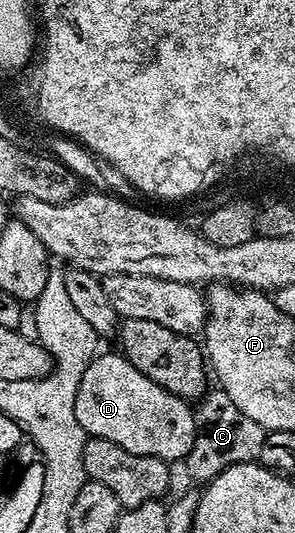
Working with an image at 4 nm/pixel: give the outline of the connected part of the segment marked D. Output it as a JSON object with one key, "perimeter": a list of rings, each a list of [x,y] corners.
{"perimeter":[[[104,352],[89,361],[75,394],[75,418],[79,418],[79,426],[83,426],[86,437],[115,442],[115,446],[123,446],[123,450],[131,450],[131,454],[154,456],[166,462],[184,461],[197,433],[197,417],[190,401],[181,399],[147,378],[125,355]]]}

